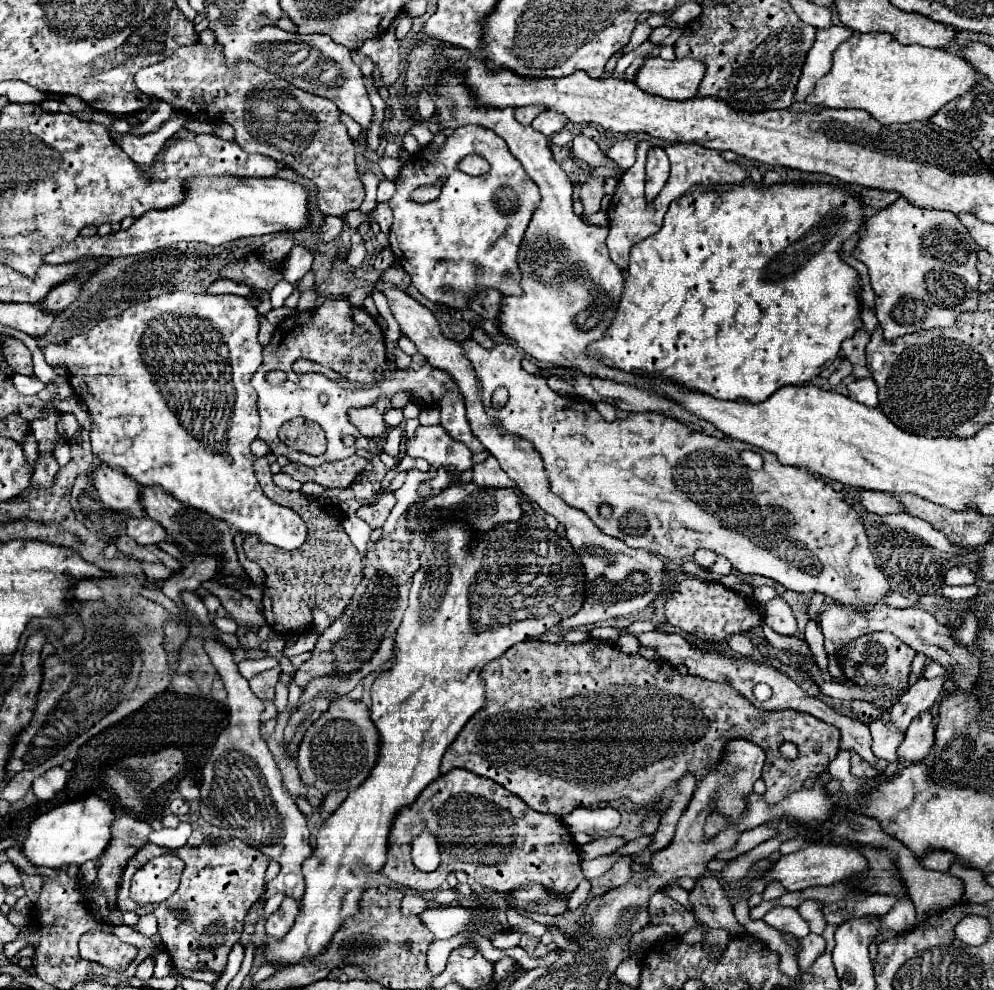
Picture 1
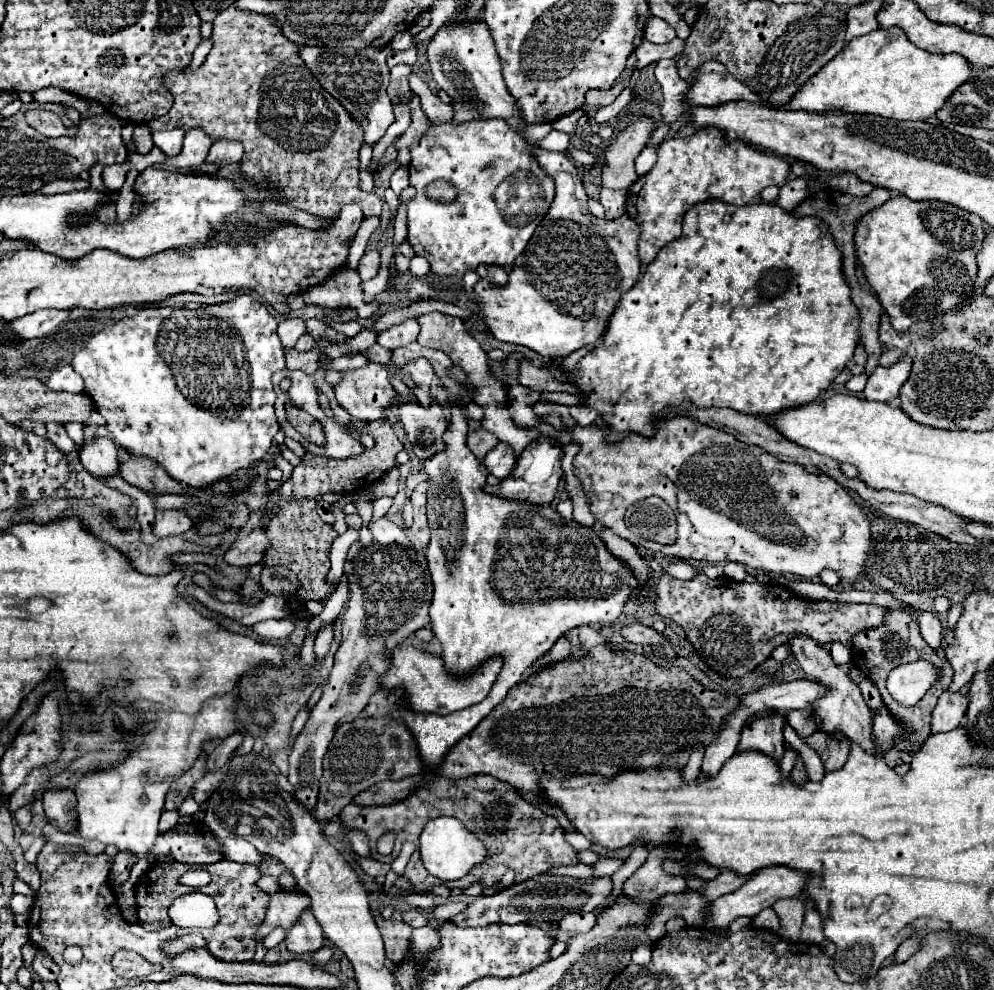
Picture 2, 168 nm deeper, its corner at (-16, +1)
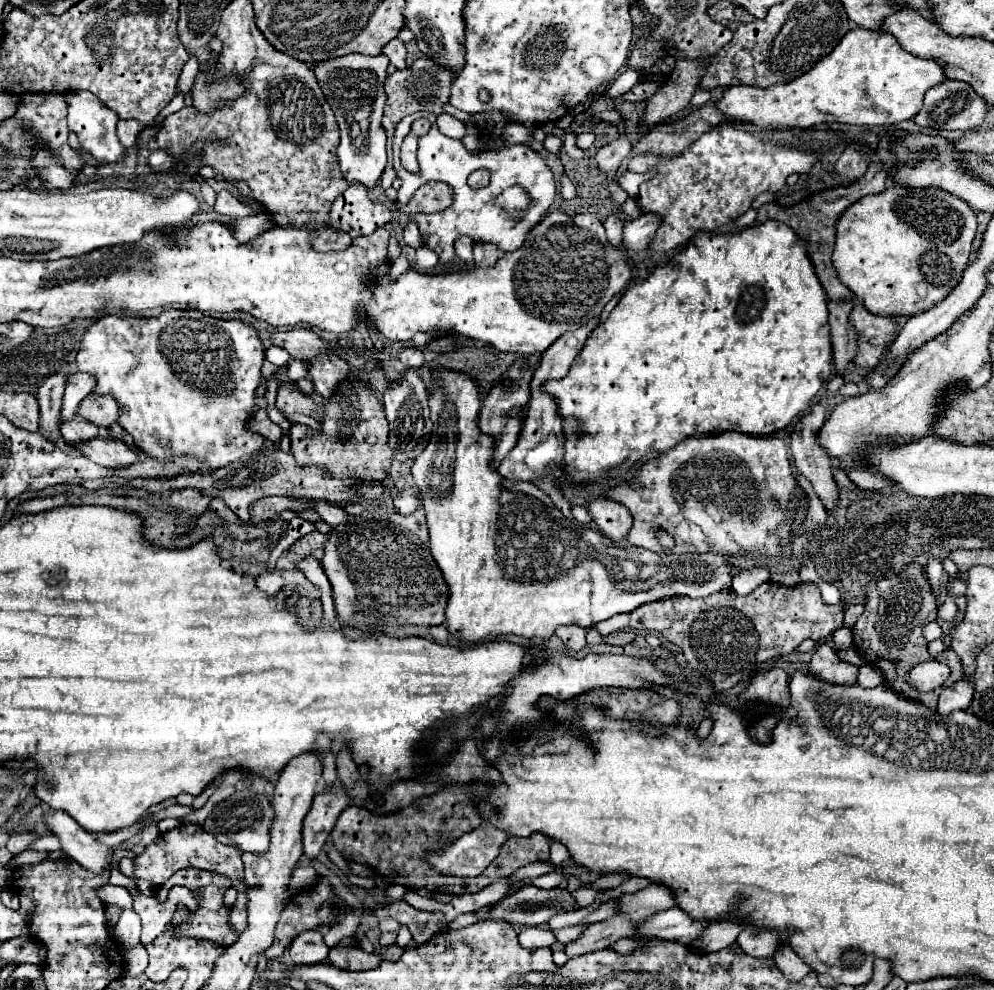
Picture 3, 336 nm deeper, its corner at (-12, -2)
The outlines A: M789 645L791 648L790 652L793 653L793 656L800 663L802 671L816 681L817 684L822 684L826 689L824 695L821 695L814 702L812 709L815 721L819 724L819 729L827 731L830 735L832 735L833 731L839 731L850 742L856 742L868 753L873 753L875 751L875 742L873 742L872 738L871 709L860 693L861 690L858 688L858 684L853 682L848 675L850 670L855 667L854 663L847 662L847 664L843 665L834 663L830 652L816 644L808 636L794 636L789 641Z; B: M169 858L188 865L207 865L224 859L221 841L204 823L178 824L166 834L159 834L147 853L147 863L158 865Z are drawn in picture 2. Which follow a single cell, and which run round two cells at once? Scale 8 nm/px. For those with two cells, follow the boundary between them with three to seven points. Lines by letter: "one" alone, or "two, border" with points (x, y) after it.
A: one
B: one

